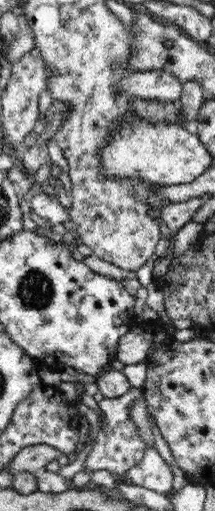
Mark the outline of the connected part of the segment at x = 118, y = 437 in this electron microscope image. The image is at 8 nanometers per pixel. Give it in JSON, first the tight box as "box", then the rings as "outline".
{"box":[84,387,147,480],"outline":[[[131,387],[123,396],[119,398],[107,398],[98,402],[101,410],[101,429],[99,430],[94,443],[93,450],[84,463],[85,471],[95,472],[95,470],[108,470],[119,475],[124,480],[129,468],[141,463],[147,444],[142,441],[141,433],[130,418],[130,409],[136,402],[142,401],[143,389]]]}

